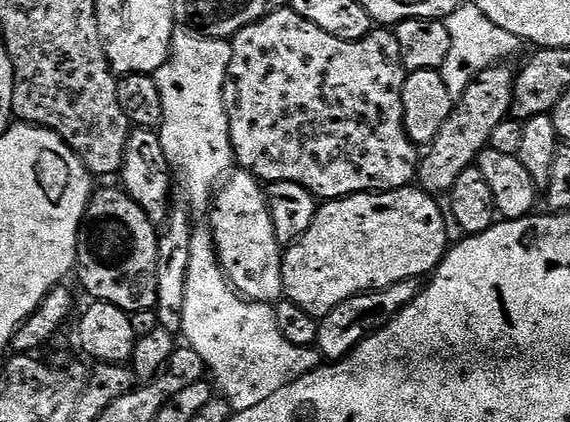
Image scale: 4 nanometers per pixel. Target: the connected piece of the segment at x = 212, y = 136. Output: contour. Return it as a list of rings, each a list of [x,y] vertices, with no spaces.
[[[186,28],[176,29],[171,37],[171,52],[167,55],[167,63],[156,70],[153,77],[157,88],[161,88],[161,108],[163,121],[157,129],[161,148],[165,148],[167,162],[172,171],[177,175],[177,182],[183,185],[187,193],[185,199],[192,215],[206,215],[213,205],[213,195],[221,180],[232,173],[237,159],[231,143],[231,129],[229,116],[225,112],[223,89],[225,76],[231,59],[231,43],[226,38],[206,38],[204,34]]]

